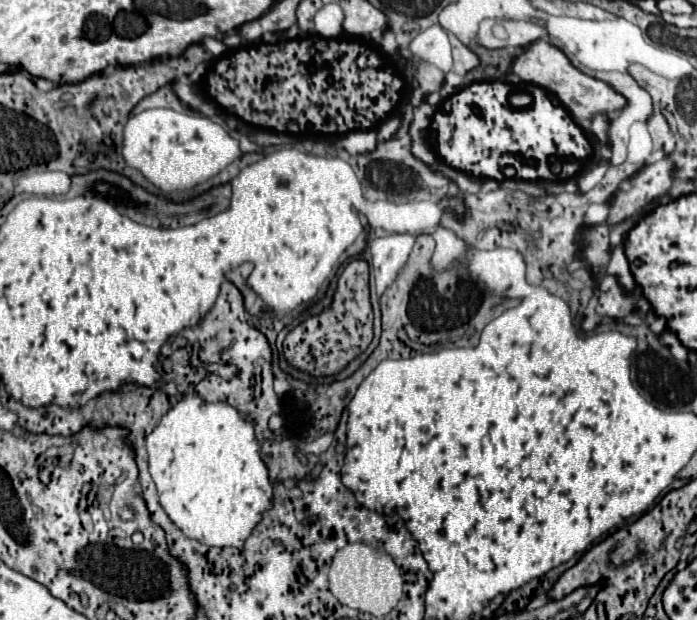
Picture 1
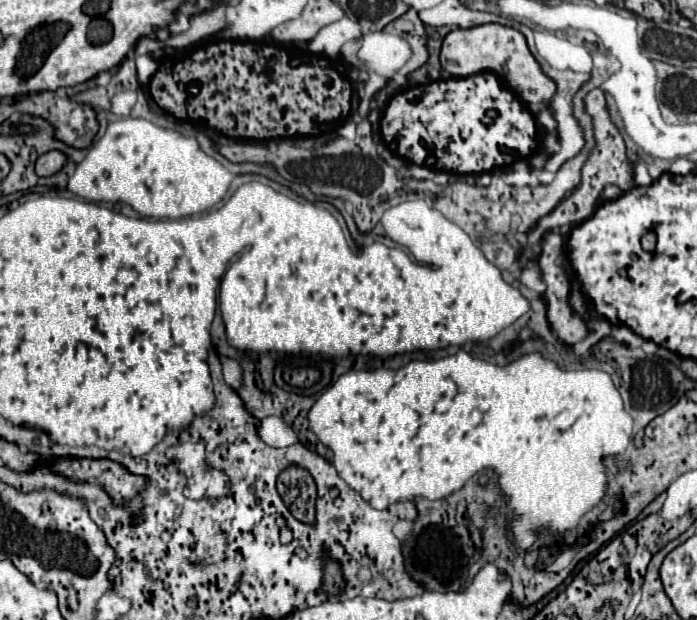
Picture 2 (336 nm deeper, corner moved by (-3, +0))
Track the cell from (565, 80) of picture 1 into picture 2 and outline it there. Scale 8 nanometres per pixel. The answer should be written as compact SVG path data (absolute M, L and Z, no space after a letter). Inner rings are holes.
M483 24L469 30L451 30L441 44L439 52L441 70L451 76L471 76L483 70L495 72L497 76L505 76L505 84L523 100L523 102L549 102L555 94L555 82L547 78L531 56L525 36L515 28L501 24Z

